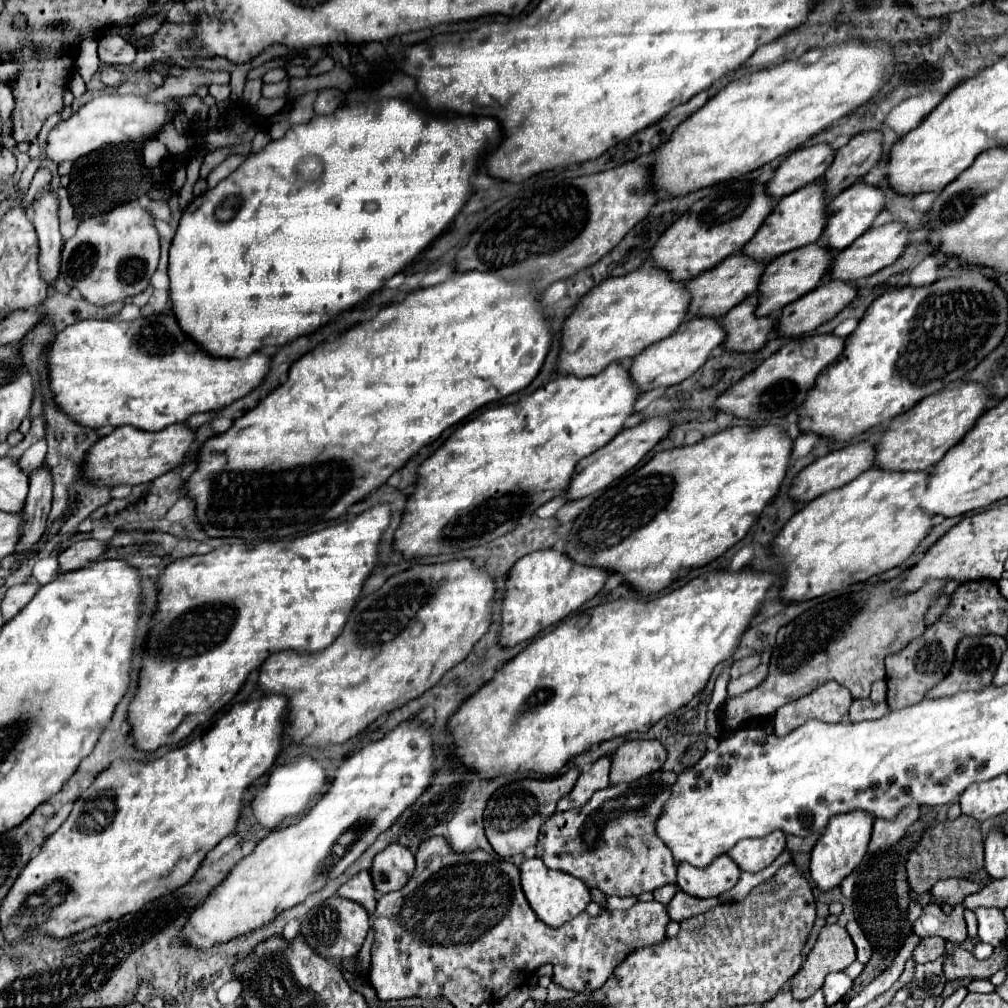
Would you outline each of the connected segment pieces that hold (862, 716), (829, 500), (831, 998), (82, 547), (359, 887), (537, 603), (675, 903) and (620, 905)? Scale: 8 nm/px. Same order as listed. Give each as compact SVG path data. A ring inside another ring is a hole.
M869 698L853 700L851 710L849 710L849 720L851 722L861 722L861 720L871 720L871 718L881 718L885 712L889 712L887 702L871 704Z
M871 468L853 482L811 500L803 510L799 510L785 524L773 544L775 554L779 554L781 560L787 564L787 576L781 589L783 600L801 602L817 598L847 584L863 582L875 574L887 572L907 560L935 526L935 516L925 514L925 510L917 506L917 496L921 490L927 488L929 478L929 472L893 472L883 468Z
M833 972L825 978L825 984L823 984L823 992L825 992L825 1000L827 1000L827 1006L839 1002L853 986L853 980L845 974L845 972Z
M95 538L79 540L79 542L71 544L67 550L63 550L59 554L59 566L61 566L61 570L63 572L77 570L77 568L87 566L87 562L103 558L103 554L107 550L107 544L109 542L101 542L101 540L95 540Z
M367 870L355 874L351 880L347 880L339 890L337 894L341 898L347 898L347 900L353 900L357 904L361 904L369 914L373 914L375 910L375 888L373 888L373 882L371 882L371 876Z
M543 548L523 556L509 572L507 592L503 600L503 626L499 634L501 646L515 646L539 634L539 630L563 620L581 604L591 600L611 576L609 570L597 566L583 566L555 548Z
M679 890L667 906L669 906L671 920L681 922L681 920L693 918L697 914L703 914L703 912L707 912L709 908L713 908L717 904L719 904L717 898L713 898L713 900L711 898L709 900L699 900L699 898L693 898L693 896L689 896L689 894L685 894L685 892Z
M609 896L609 898L605 898L605 904L603 904L603 908L605 908L605 910L625 910L625 908L633 906L635 902L637 902L637 898L635 898L635 896L631 896L631 898Z

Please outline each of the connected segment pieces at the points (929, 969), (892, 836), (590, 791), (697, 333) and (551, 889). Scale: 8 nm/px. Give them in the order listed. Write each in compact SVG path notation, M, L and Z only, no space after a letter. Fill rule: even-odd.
M945 956L937 958L935 962L921 964L921 988L913 988L913 998L927 998L927 996L941 996L941 990L945 986L943 976L943 960Z
M909 806L909 810L903 810L893 822L873 822L873 834L869 842L869 854L875 854L879 850L887 850L893 844L897 844L911 824L919 820L919 806Z
M603 756L597 762L591 764L589 770L581 772L575 788L569 792L569 796L563 796L557 802L557 812L565 812L571 808L581 808L597 790L609 786L609 768L611 768L611 758Z
M691 318L689 322L685 322L685 326L681 326L681 330L677 330L677 334L663 338L661 342L635 356L629 370L633 370L633 378L637 378L641 386L645 386L645 392L653 390L655 386L673 386L699 370L709 360L711 352L725 342L725 338L727 332L721 326L721 318Z
M533 856L533 858L525 858L519 866L521 870L521 886L523 886L523 892L533 908L533 912L549 926L553 928L559 928L563 926L567 920L575 918L579 912L585 910L587 902L591 900L589 896L589 888L579 880L579 878L573 878L571 874L565 874L561 870L551 870L543 864L541 858Z

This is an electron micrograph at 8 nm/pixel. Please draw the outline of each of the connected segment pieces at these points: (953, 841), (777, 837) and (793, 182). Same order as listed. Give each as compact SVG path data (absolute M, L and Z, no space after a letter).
M961 814L953 822L941 822L923 832L917 848L909 854L907 880L915 892L923 894L931 890L931 886L941 878L959 878L959 876L967 878L969 872L977 872L981 868L983 868L983 840L979 822Z
M771 832L765 838L749 838L737 842L727 856L745 872L759 872L767 868L785 850L785 834Z
M815 144L809 148L795 150L789 158L775 170L775 176L769 180L769 190L783 198L827 172L835 160L835 150L829 144Z

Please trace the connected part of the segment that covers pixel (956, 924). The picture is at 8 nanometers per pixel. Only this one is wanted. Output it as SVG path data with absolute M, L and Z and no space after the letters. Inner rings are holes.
M929 902L927 906L923 906L921 916L915 920L913 932L921 938L939 936L947 942L955 942L955 944L963 942L967 938L963 906L959 904L957 908L953 908L953 912L949 916L945 916L935 902Z

